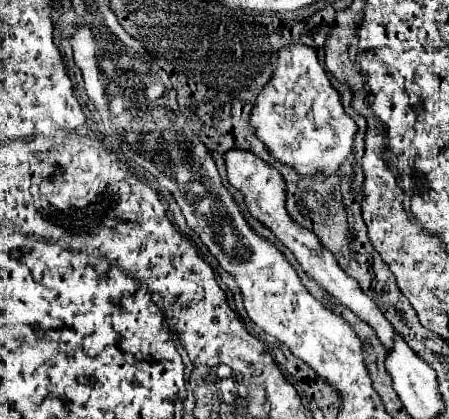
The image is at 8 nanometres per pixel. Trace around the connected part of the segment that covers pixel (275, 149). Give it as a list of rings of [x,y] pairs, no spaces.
[[[302,43],[278,51],[276,69],[250,111],[250,125],[272,157],[294,167],[302,177],[334,175],[352,153],[358,133],[358,125],[342,107],[340,93],[318,63],[316,51]]]

